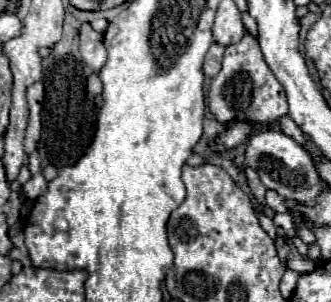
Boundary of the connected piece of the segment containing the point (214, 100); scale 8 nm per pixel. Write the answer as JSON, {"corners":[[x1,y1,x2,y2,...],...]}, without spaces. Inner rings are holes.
{"corners":[[246,33,240,43,228,45,222,61,222,71,212,79,208,89,208,109,220,123,230,123,230,119,250,119,250,123,270,125,288,115,286,93,276,81,268,65,254,65,254,51,260,51,254,35]]}

